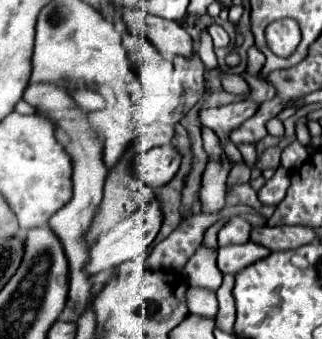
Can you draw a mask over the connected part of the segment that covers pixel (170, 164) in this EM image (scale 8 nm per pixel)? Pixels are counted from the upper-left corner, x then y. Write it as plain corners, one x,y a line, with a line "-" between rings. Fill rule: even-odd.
170,146
150,148
148,152
135,156
133,160
134,177
148,184
148,188
162,188
172,180
180,166
180,154

